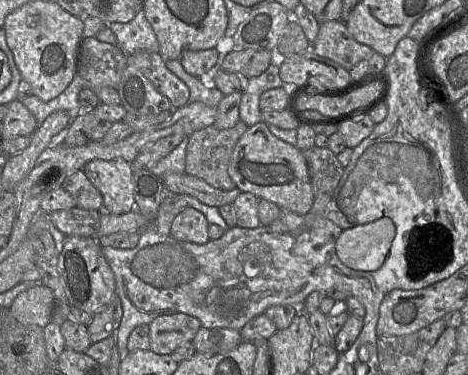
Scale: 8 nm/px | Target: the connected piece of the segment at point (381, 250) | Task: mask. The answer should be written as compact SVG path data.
M382 217L376 221L357 225L345 229L336 242L338 258L349 268L359 271L375 271L385 262L393 239L396 234L396 227L388 217Z

